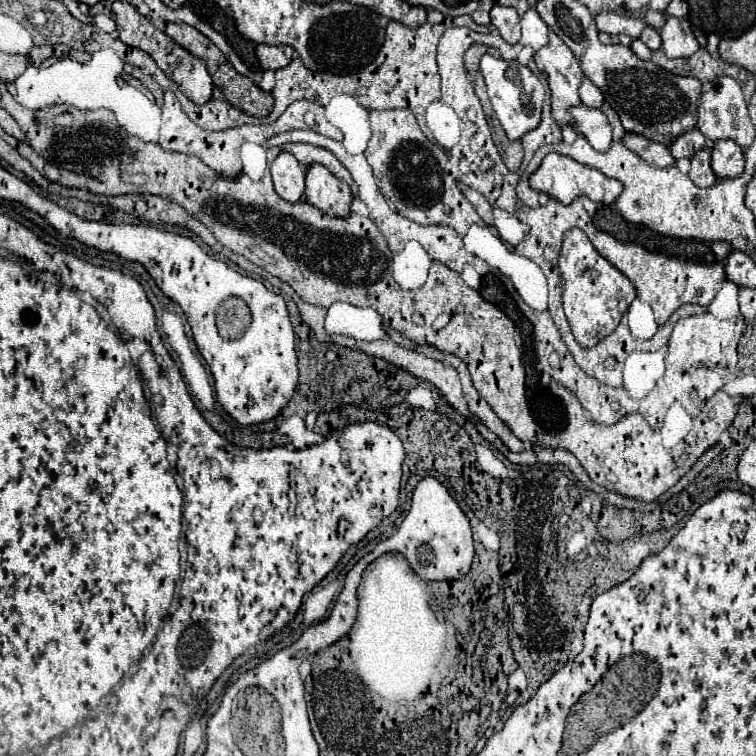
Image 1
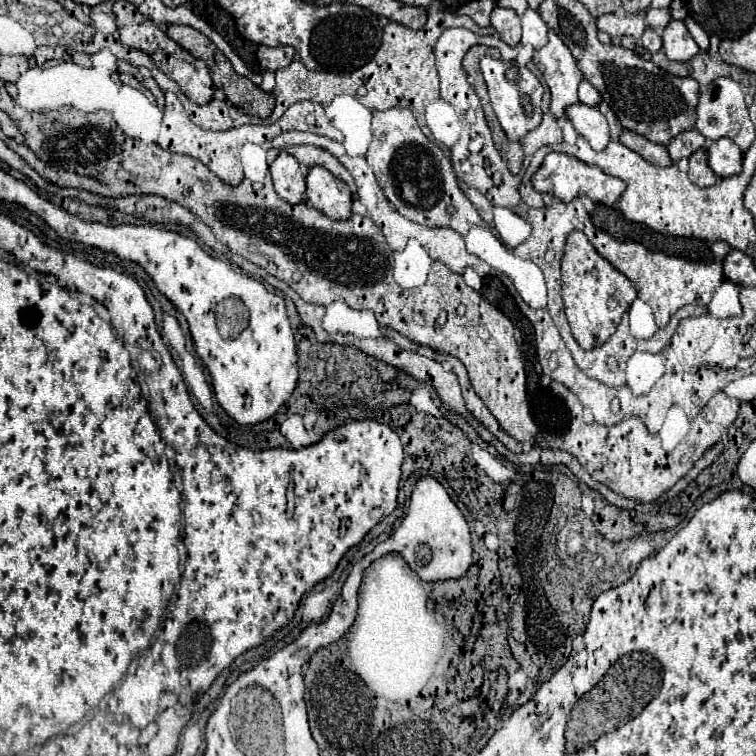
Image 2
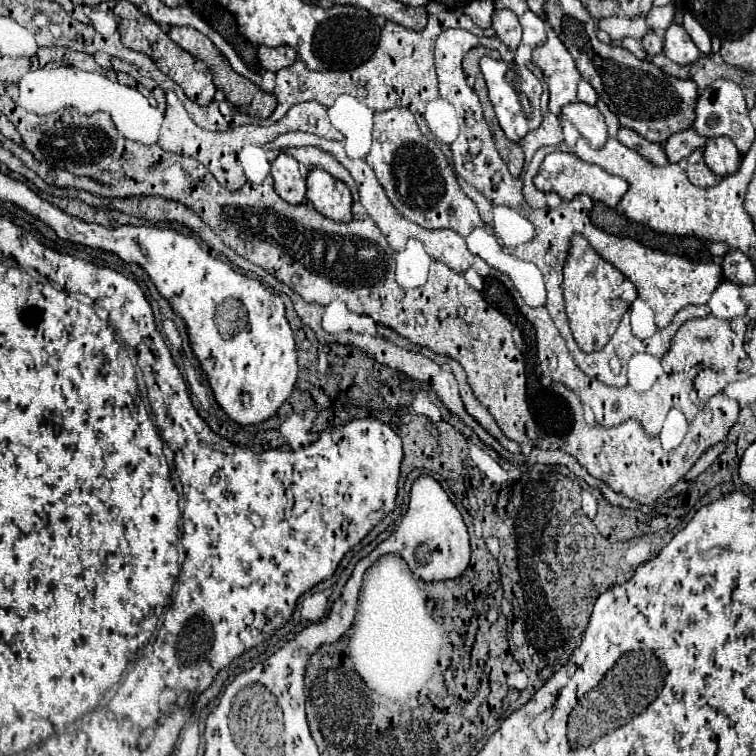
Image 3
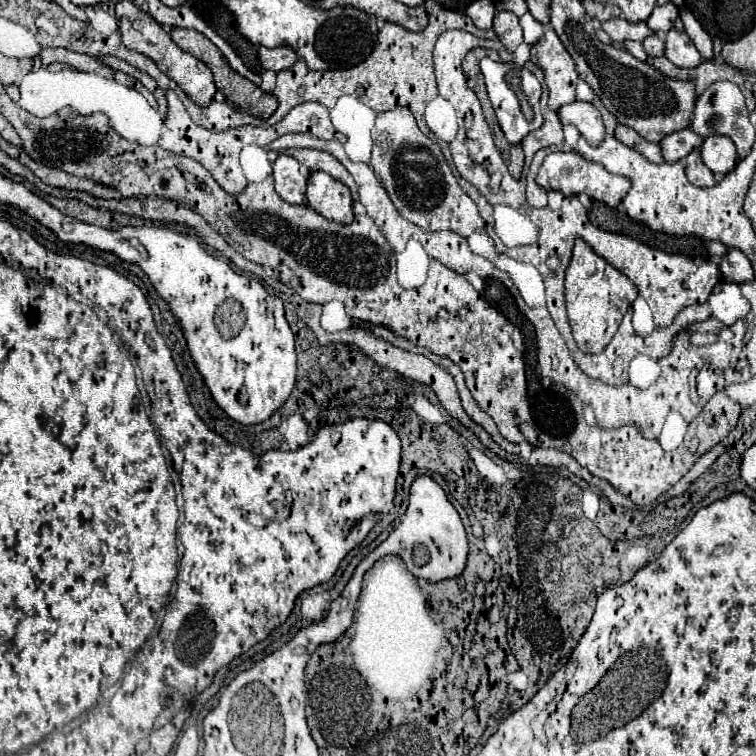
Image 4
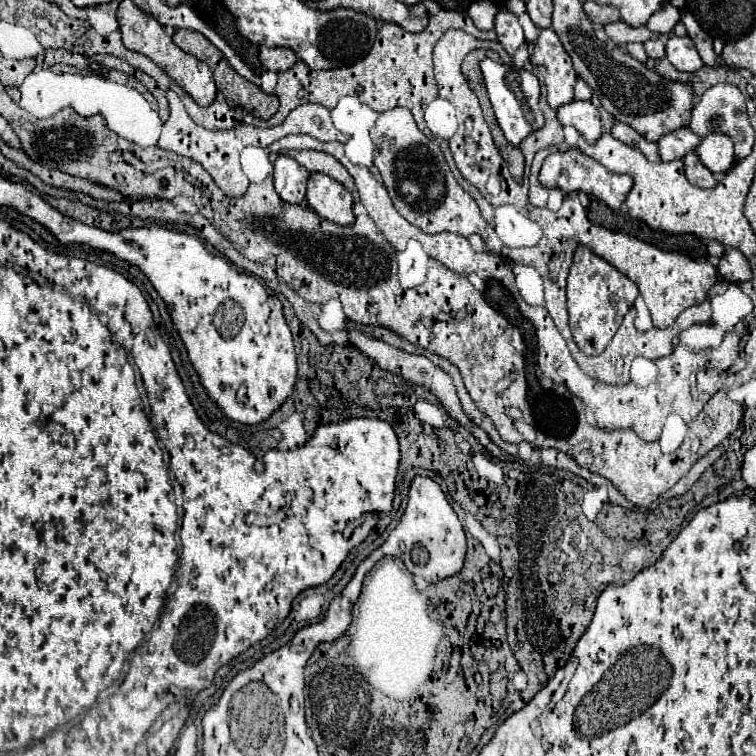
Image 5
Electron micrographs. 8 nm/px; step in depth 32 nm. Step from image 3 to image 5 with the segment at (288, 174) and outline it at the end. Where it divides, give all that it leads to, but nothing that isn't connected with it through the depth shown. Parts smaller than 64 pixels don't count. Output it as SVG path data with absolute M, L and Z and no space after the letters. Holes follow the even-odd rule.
M278 156L274 162L274 182L278 196L288 204L302 204L306 198L308 176L290 156Z

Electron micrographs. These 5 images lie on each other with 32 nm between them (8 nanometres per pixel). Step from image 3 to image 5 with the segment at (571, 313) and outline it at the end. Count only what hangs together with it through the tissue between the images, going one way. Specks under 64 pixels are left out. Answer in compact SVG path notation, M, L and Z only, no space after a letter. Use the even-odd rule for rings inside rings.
M578 246L574 252L574 262L568 274L568 286L566 286L566 296L568 296L568 314L570 314L570 328L572 336L578 344L578 348L584 354L600 354L604 348L610 344L612 336L622 324L622 318L626 312L632 308L636 296L638 296L638 286L626 278L622 272L618 272L612 264L596 256L584 246Z

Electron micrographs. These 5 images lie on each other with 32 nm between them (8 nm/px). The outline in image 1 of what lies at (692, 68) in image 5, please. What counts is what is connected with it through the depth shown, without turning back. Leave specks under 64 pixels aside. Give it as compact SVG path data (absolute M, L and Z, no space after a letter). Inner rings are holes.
M668 16L668 22L662 28L662 48L668 58L688 58L698 52L700 46L692 36L690 22L686 18Z

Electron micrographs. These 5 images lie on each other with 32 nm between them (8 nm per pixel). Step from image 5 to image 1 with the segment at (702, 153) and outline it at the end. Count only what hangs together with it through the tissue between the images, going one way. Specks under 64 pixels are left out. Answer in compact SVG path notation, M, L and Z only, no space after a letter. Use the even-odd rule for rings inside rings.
M716 140L712 146L712 170L718 178L736 178L744 170L744 150L734 140Z

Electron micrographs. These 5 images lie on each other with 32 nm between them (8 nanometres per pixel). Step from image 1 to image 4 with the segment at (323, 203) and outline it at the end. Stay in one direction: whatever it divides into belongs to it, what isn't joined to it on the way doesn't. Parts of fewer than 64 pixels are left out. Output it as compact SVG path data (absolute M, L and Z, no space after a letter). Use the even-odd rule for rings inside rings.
M326 172L310 174L306 200L318 214L332 222L350 224L354 220L350 190L342 182L328 176Z

